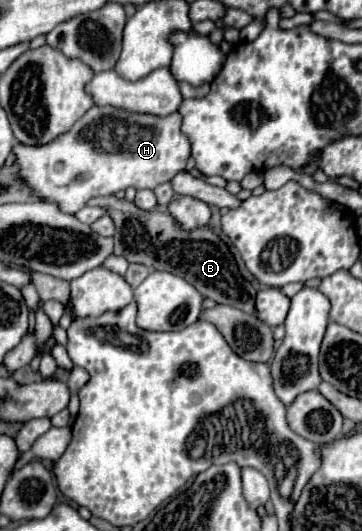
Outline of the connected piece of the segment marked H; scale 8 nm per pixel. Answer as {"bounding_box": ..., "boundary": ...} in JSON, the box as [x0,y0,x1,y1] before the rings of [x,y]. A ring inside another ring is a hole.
{"bounding_box":[16,106,190,212],"boundary":[[[92,106],[72,128],[70,132],[62,134],[54,144],[46,144],[42,148],[26,148],[16,144],[16,162],[20,164],[20,172],[24,180],[36,190],[38,196],[56,202],[64,212],[78,212],[90,198],[94,196],[108,196],[116,194],[118,190],[126,190],[128,186],[140,188],[156,188],[162,182],[170,182],[172,176],[186,168],[190,156],[190,142],[180,130],[182,118],[174,112],[170,116],[146,116],[146,114],[130,114],[122,108],[114,106]],[[106,136],[114,136],[114,144],[118,150],[106,150],[98,144],[106,144]]]}

